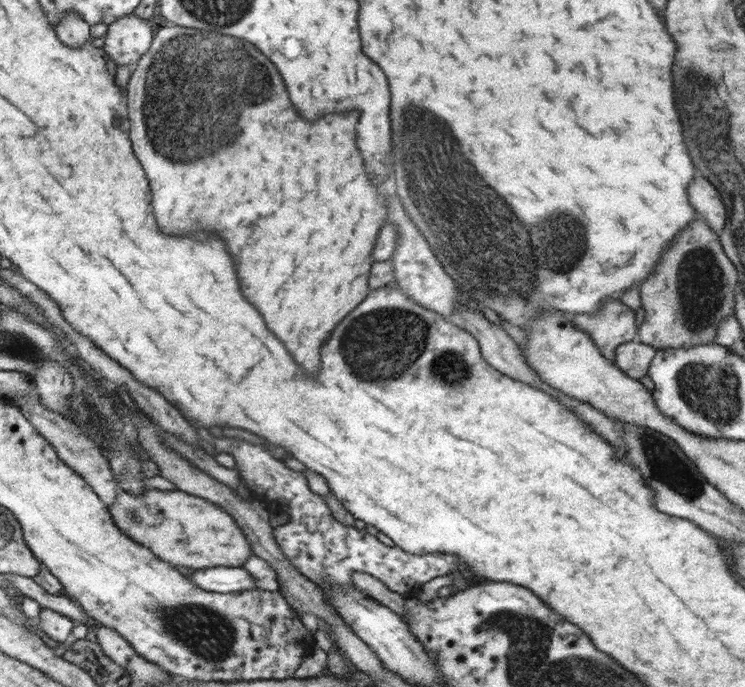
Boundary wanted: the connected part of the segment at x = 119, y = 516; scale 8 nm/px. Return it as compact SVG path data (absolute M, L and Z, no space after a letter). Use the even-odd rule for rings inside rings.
M147 488L144 494L135 495L118 491L116 500L107 505L120 530L168 565L194 569L241 567L254 557L247 536L230 514L218 504L187 492Z

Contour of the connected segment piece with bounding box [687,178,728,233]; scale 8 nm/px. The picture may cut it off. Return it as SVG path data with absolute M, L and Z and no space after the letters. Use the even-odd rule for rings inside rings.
M694 178L692 184L687 186L688 200L695 212L702 214L710 228L719 233L728 222L728 214L718 192L712 188L706 178Z

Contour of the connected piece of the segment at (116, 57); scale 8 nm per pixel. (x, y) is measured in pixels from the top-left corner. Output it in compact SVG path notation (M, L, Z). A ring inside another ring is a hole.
M134 14L126 15L107 25L103 50L116 68L126 66L132 72L142 55L151 48L153 37L147 20Z

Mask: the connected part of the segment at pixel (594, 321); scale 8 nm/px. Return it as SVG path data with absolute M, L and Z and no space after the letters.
M620 298L606 300L597 313L573 316L576 328L589 334L592 342L608 360L615 362L615 348L637 336L635 310L625 306Z

